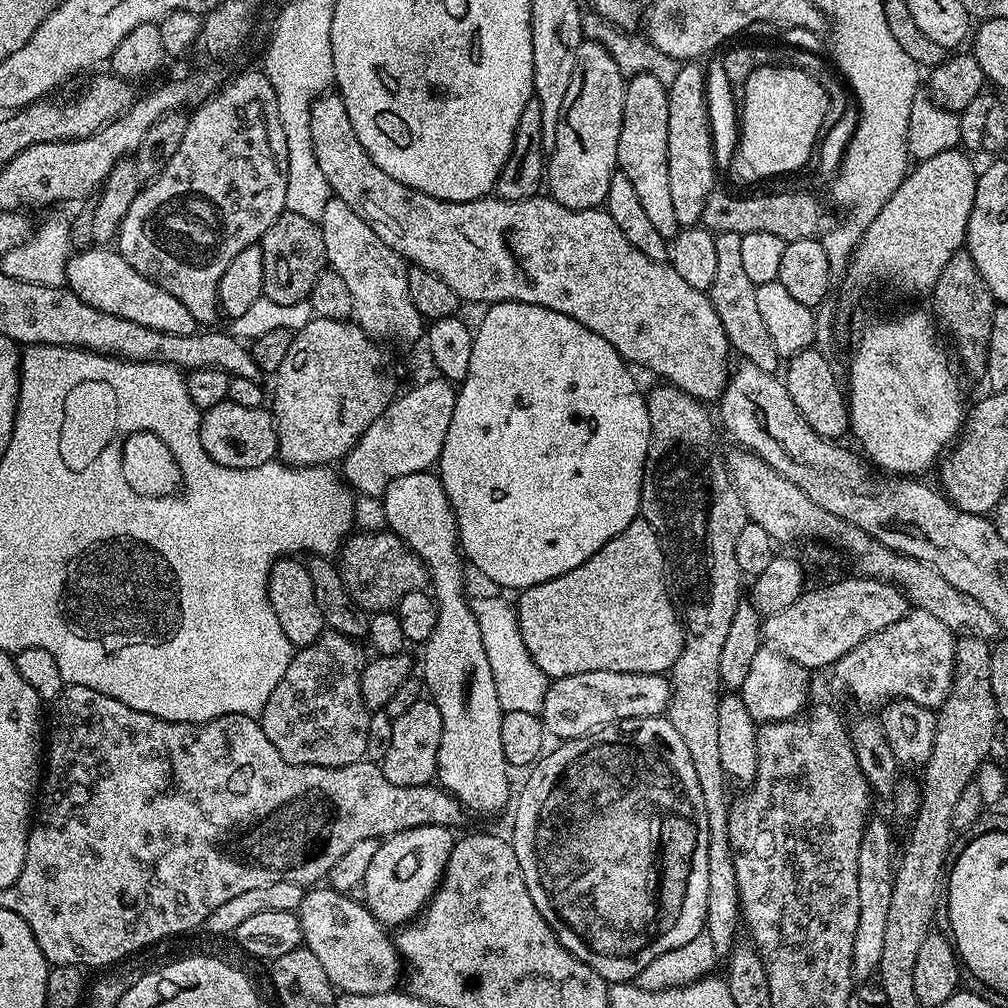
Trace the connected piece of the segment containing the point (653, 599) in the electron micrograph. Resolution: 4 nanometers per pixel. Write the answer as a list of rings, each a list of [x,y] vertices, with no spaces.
[[[642,518],[632,520],[630,526],[626,526],[626,530],[622,530],[622,534],[610,538],[610,542],[606,542],[606,546],[602,550],[598,550],[593,556],[586,558],[586,562],[582,562],[582,566],[574,566],[574,570],[566,570],[566,574],[562,574],[558,578],[550,578],[550,582],[542,582],[538,586],[530,586],[529,588],[523,589],[523,591],[519,593],[519,596],[520,601],[515,601],[514,607],[516,617],[518,618],[520,633],[522,634],[522,640],[526,642],[526,650],[530,650],[530,658],[534,658],[538,670],[545,672],[549,678],[584,674],[586,671],[622,671],[627,674],[664,674],[674,666],[678,654],[682,654],[684,627],[680,624],[680,618],[676,615],[676,607],[672,604],[670,584],[666,579],[664,549],[660,546],[658,534]]]

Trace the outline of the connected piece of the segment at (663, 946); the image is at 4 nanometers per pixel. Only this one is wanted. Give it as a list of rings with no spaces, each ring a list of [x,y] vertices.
[[[664,714],[618,721],[587,736],[565,740],[556,745],[558,746],[553,752],[551,749],[536,761],[527,773],[528,781],[525,782],[520,797],[517,800],[515,797],[516,817],[512,820],[510,833],[514,854],[518,854],[518,866],[522,866],[522,878],[526,882],[526,890],[530,890],[530,898],[534,898],[534,906],[554,930],[562,946],[566,946],[570,954],[586,962],[586,966],[593,968],[604,980],[632,982],[654,958],[685,945],[699,932],[705,931],[706,890],[710,881],[706,867],[708,819],[706,802],[702,800],[702,786],[698,786],[698,774],[694,774],[694,762],[690,758],[690,750],[686,750],[686,742],[682,742],[678,730],[674,730]]]

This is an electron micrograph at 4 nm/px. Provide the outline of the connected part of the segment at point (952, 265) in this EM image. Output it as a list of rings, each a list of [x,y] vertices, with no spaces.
[[[967,250],[955,252],[951,256],[950,262],[946,262],[942,274],[938,274],[938,282],[930,289],[931,296],[931,315],[950,344],[950,339],[952,339],[951,347],[954,349],[954,356],[958,364],[958,359],[960,359],[959,367],[961,369],[964,367],[972,376],[983,377],[988,371],[990,330],[994,322],[994,310],[997,302],[990,294],[982,274],[978,274],[978,270],[974,266],[974,258]]]

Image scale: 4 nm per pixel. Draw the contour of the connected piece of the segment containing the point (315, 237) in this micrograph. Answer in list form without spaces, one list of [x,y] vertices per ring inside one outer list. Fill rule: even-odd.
[[[285,210],[278,219],[272,223],[270,230],[260,238],[262,250],[262,278],[264,279],[263,299],[273,300],[276,304],[301,304],[307,301],[310,290],[320,272],[326,268],[326,242],[322,242],[322,230],[319,223],[310,218],[302,218],[302,214],[294,214]]]

